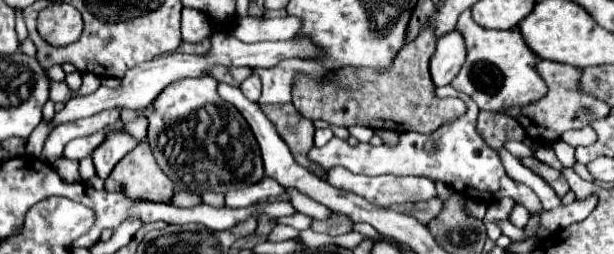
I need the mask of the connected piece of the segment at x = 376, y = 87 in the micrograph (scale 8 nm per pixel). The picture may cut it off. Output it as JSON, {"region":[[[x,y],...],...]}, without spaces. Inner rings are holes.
{"region":[[[428,27],[396,55],[392,69],[380,73],[380,77],[368,77],[368,73],[344,69],[344,73],[340,73],[342,77],[330,77],[328,83],[322,85],[300,75],[292,91],[292,103],[306,119],[324,119],[330,125],[364,125],[370,129],[394,129],[398,133],[432,133],[466,111],[462,99],[438,99],[434,95],[436,85],[430,79],[430,57],[434,55],[434,49],[436,33]],[[360,81],[364,81],[364,85],[360,85]]]}

